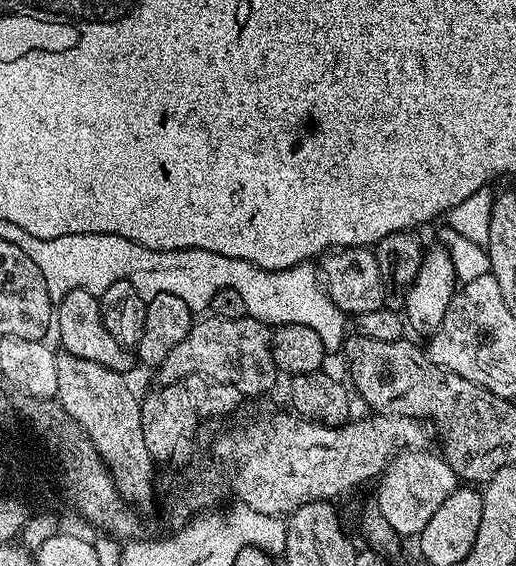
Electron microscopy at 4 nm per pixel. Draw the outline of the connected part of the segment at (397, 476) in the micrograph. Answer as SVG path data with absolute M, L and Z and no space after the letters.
M409 449L400 452L395 459L384 468L379 476L378 500L376 506L386 521L402 537L417 536L426 527L427 521L442 505L450 493L456 491L460 480L443 456L432 454L426 449Z

